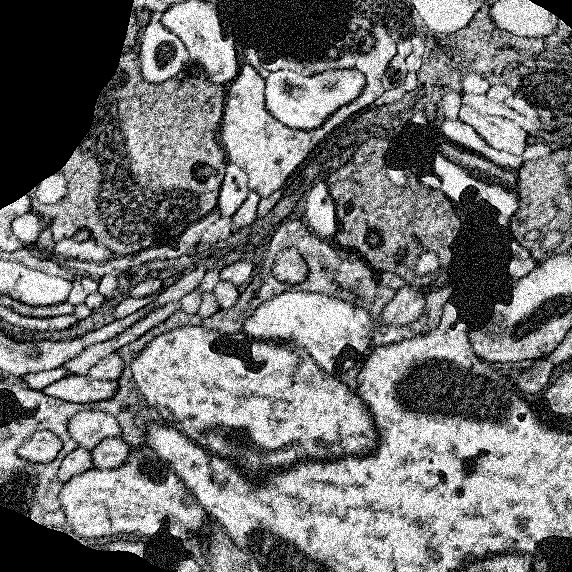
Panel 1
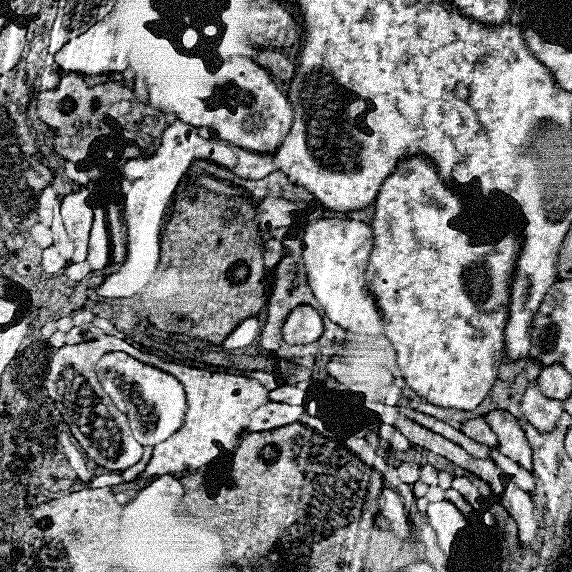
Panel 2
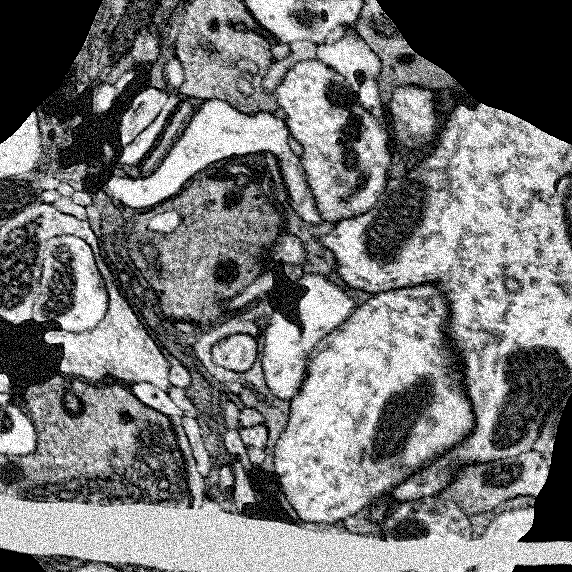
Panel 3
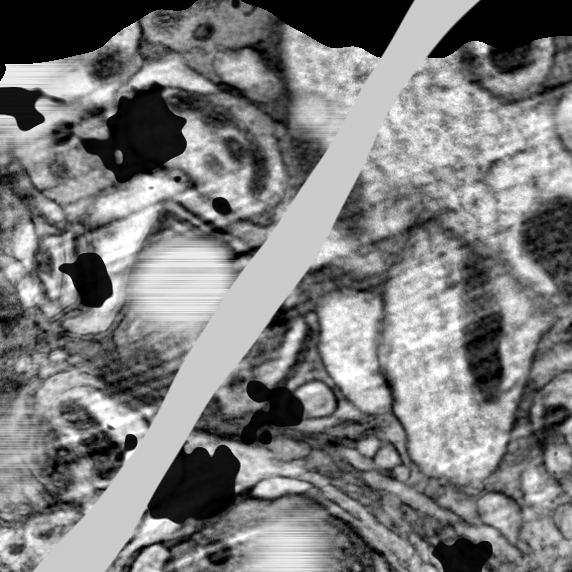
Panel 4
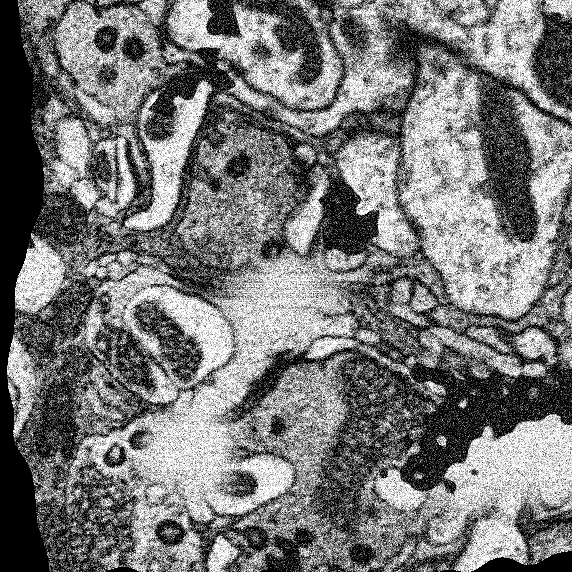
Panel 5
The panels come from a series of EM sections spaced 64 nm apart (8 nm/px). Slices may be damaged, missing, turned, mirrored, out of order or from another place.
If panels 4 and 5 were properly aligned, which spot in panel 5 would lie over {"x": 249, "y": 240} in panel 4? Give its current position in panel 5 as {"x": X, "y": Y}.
{"x": 308, "y": 126}

